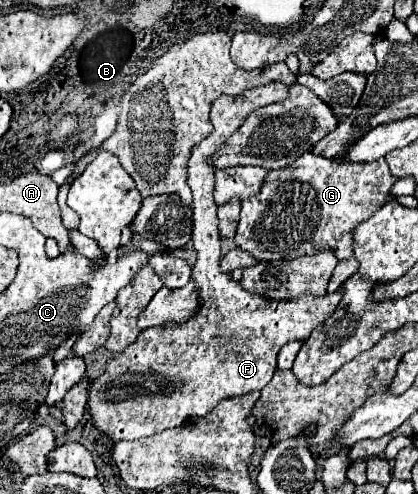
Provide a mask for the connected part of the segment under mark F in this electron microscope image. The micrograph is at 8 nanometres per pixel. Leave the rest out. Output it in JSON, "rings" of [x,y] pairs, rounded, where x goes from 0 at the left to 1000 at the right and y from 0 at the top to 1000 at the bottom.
{"rings":[[[648,166],[634,174],[610,174],[605,182],[586,182],[586,190],[567,198],[529,194],[510,206],[505,247],[510,267],[462,300],[452,320],[452,377],[462,385],[462,502],[471,510],[471,530],[462,538],[462,571],[481,595],[481,628],[467,644],[443,656],[395,656],[376,664],[342,668],[323,696],[313,696],[299,713],[270,725],[242,761],[218,773],[208,830],[218,842],[218,858],[246,874],[261,891],[328,891],[337,883],[376,879],[395,866],[428,862],[452,842],[486,842],[519,822],[519,814],[557,802],[591,798],[600,789],[629,789],[663,749],[663,717],[672,700],[687,692],[715,688],[730,692],[739,676],[768,660],[806,623],[821,603],[821,587],[801,587],[778,599],[720,599],[706,607],[644,607],[624,595],[605,595],[586,587],[572,571],[553,567],[553,555],[529,555],[524,547],[524,466],[519,466],[519,417],[510,409],[510,336],[500,332],[505,312],[577,255],[591,231],[610,219],[672,206],[687,194],[687,174],[672,166]]]}

